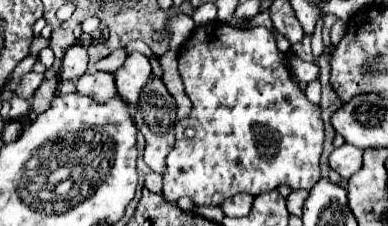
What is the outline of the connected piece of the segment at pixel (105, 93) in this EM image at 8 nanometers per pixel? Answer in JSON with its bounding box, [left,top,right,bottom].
[77,72,117,102]

